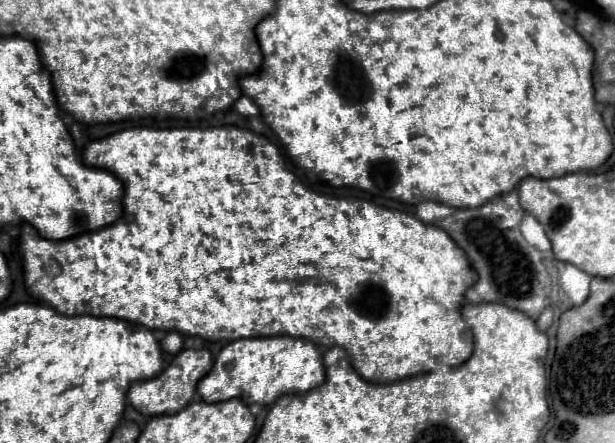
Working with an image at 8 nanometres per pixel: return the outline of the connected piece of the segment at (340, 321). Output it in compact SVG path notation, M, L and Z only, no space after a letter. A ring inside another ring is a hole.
M223 126L211 130L199 128L171 128L171 130L157 130L157 128L129 128L107 136L103 140L95 140L85 148L83 156L87 166L103 168L115 174L125 186L125 200L123 200L123 218L105 226L97 232L81 234L69 240L45 240L37 234L37 230L29 224L21 228L21 252L25 258L25 288L29 294L43 304L55 308L59 314L65 316L111 316L121 320L137 322L149 330L165 330L165 332L179 332L187 336L201 336L203 340L221 342L221 340L237 340L237 338L255 338L255 336L293 336L311 340L317 346L333 348L341 346L351 356L353 368L357 374L375 384L395 384L409 376L419 376L435 370L437 366L461 366L471 358L473 352L473 334L469 334L469 326L461 318L461 308L465 302L465 292L477 282L477 272L473 270L467 254L449 238L449 234L435 226L425 224L419 218L389 210L365 200L353 198L331 198L323 194L315 194L305 188L299 178L281 166L277 146L273 146L265 136L259 136L245 128Z

